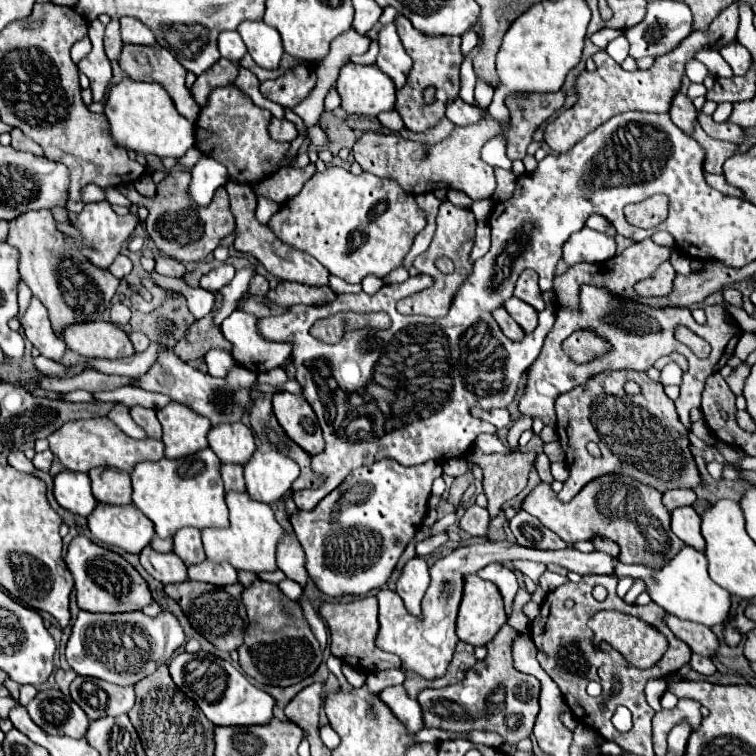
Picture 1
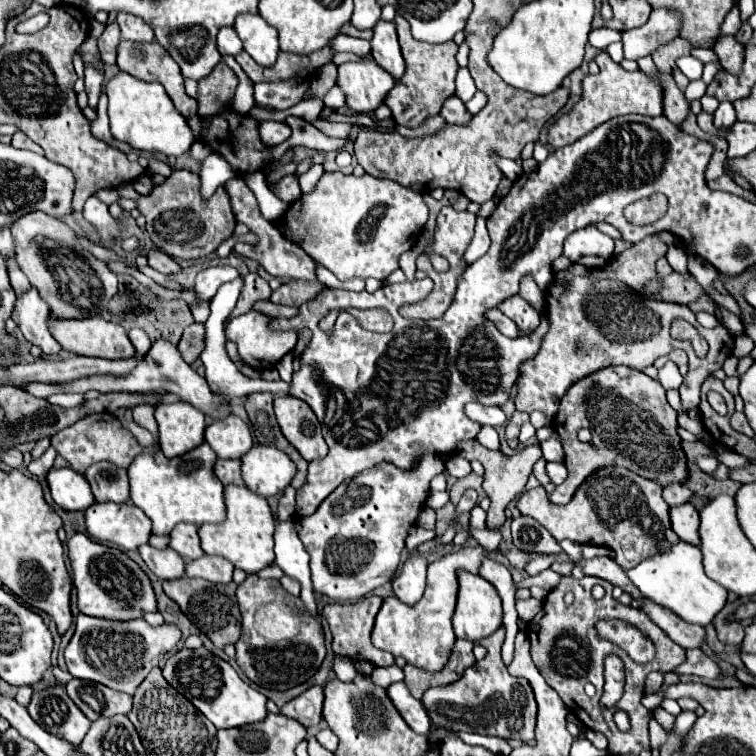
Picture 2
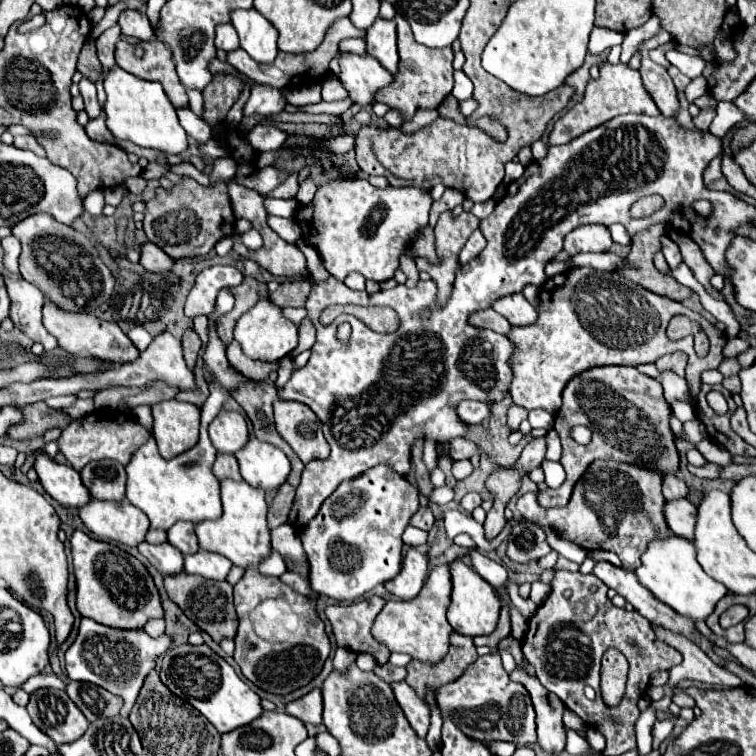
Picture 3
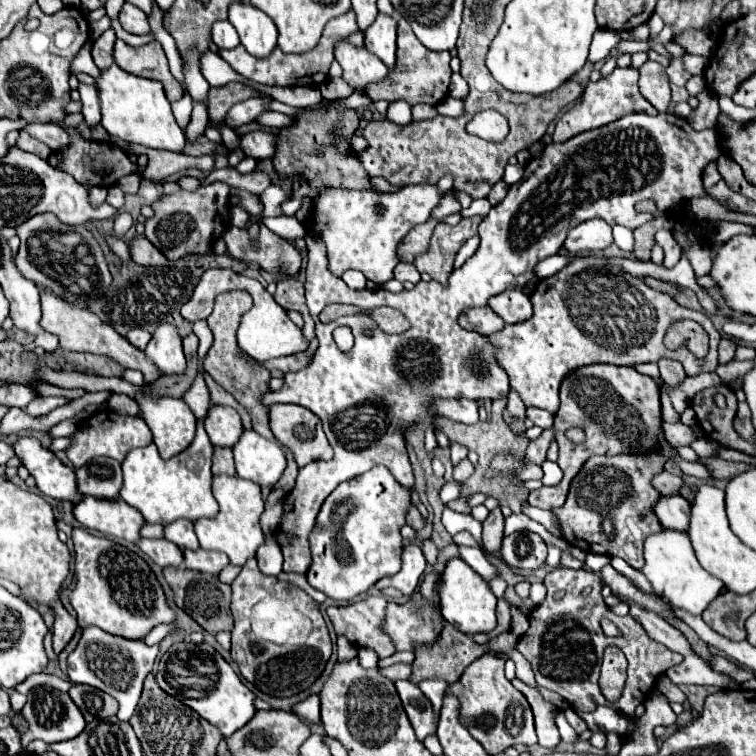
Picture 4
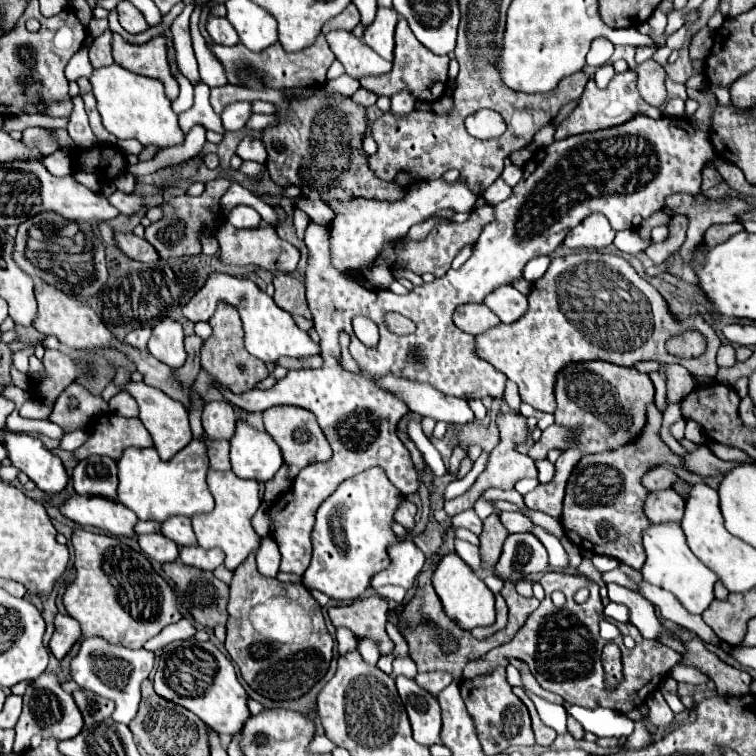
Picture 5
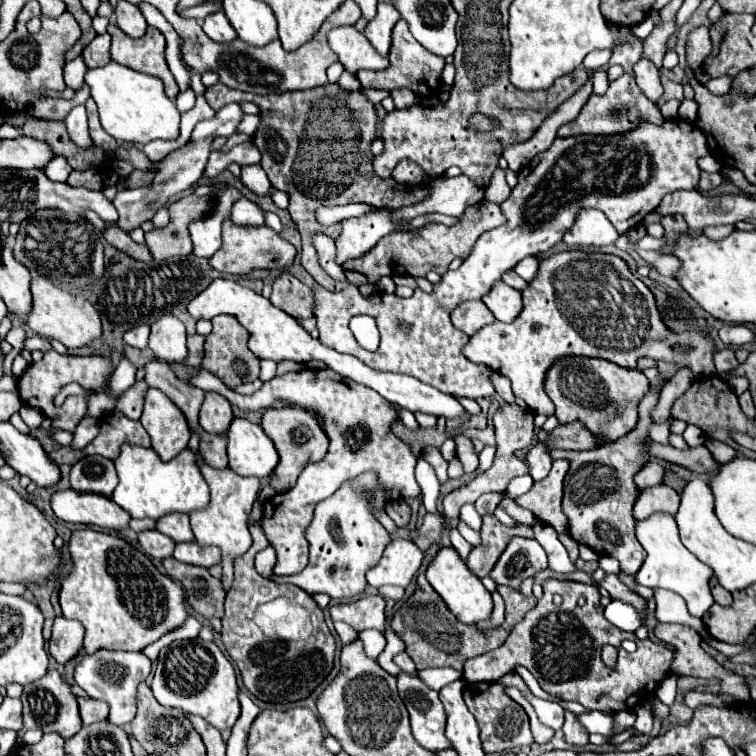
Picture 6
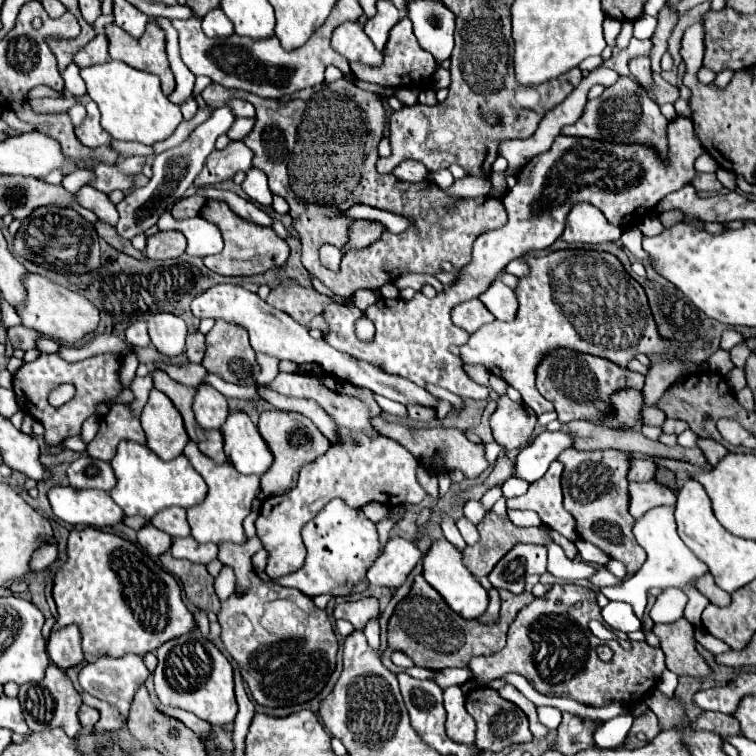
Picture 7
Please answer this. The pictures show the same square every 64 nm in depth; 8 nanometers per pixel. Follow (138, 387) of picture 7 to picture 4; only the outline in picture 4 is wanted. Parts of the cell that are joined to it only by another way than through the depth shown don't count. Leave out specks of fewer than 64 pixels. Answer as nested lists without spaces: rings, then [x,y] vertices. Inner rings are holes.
[[[114,394],[110,398],[110,408],[118,414],[138,414],[138,404],[126,394]]]

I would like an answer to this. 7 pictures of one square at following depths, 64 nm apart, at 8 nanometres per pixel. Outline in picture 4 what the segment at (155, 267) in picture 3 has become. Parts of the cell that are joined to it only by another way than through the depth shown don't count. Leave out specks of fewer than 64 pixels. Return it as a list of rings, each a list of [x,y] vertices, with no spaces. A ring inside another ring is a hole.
[[[134,238],[130,242],[130,250],[132,250],[132,258],[136,264],[142,264],[142,266],[166,266],[168,264],[168,258],[146,238]]]

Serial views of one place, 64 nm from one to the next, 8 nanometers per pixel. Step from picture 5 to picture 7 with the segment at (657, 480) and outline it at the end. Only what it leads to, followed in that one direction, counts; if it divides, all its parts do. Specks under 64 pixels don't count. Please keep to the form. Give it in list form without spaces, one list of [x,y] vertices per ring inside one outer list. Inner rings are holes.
[[[634,456],[632,458],[632,466],[630,466],[630,482],[650,482],[656,478],[656,464],[654,460],[646,458],[646,456]]]

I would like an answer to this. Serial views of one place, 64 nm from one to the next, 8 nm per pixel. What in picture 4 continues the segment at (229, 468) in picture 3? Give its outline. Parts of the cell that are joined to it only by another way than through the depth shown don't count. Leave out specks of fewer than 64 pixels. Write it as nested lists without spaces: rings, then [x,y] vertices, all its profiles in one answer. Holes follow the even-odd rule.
[[[214,448],[212,474],[216,474],[216,476],[220,476],[220,474],[236,476],[236,466],[234,466],[234,458],[232,458],[230,448]]]

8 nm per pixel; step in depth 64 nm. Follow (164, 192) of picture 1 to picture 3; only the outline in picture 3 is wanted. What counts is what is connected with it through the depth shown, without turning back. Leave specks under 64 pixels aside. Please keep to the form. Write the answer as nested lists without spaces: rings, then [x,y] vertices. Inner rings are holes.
[[[182,176],[170,190],[158,188],[156,196],[146,202],[144,232],[150,242],[160,246],[170,258],[192,258],[206,256],[214,250],[216,242],[224,236],[234,234],[234,210],[230,204],[226,182],[218,186],[202,186],[190,176]]]

